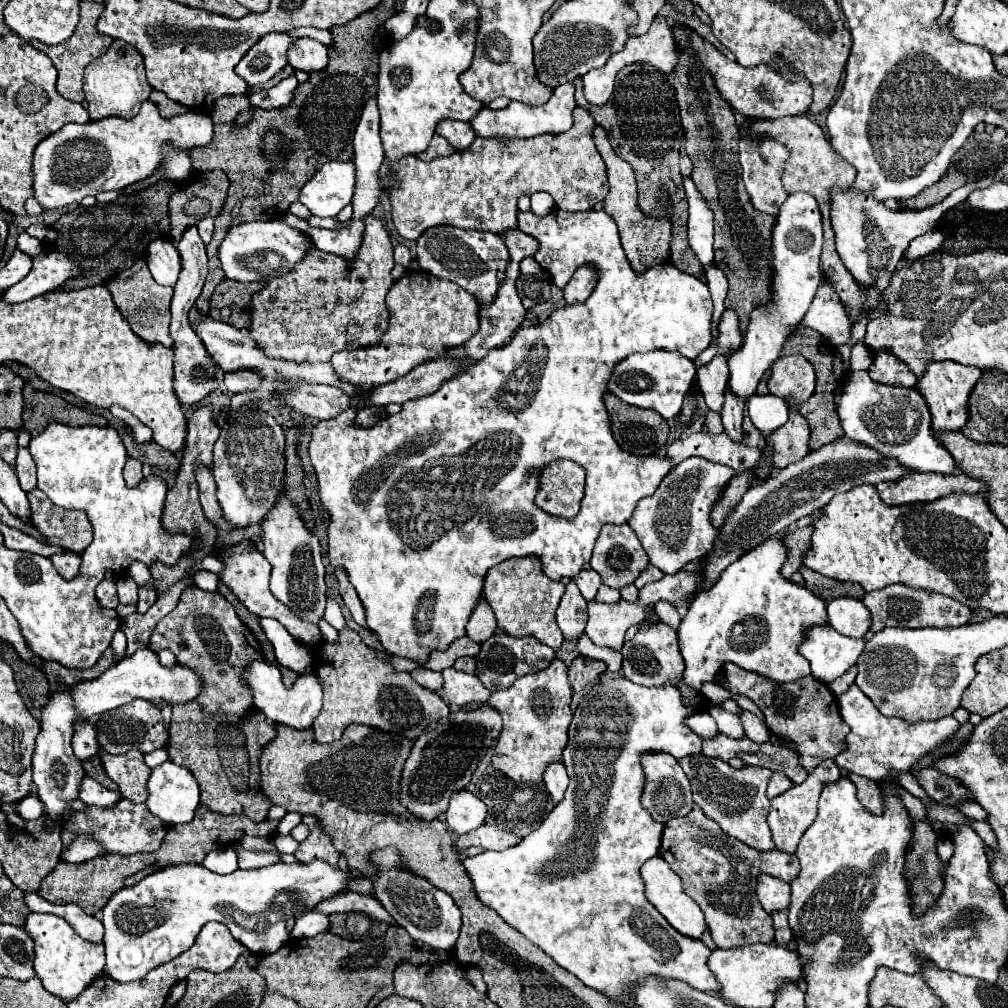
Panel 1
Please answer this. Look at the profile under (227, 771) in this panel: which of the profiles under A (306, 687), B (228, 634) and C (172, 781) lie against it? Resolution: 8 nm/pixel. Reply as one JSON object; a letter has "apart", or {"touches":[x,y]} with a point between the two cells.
{"A":{"touches":[266,715]},"B":{"touches":[222,713]},"C":{"touches":[191,773]}}

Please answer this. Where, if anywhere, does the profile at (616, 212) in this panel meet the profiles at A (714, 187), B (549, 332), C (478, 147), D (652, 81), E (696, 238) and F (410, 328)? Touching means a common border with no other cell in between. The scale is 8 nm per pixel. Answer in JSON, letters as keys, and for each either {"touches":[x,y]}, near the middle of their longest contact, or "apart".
{"A":"apart","B":{"touches":[623,248]},"C":{"touches":[603,161]},"D":{"touches":[637,190]},"E":"apart","F":"apart"}

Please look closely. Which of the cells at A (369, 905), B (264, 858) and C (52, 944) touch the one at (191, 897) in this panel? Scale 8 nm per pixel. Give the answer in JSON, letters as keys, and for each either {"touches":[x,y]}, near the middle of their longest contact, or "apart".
{"A":{"touches":[329,898]},"B":{"touches":[258,867]},"C":{"touches":[104,956]}}

